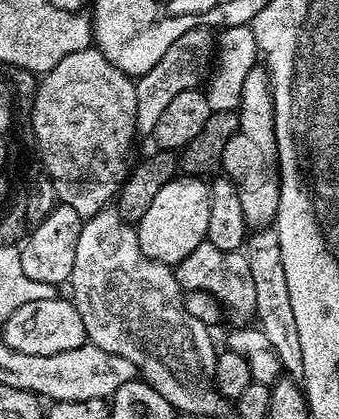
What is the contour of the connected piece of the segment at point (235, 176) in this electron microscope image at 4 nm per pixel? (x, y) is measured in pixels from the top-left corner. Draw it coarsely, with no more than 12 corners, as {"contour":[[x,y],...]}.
{"contour":[[268,75],[242,86],[240,123],[224,149],[244,221],[275,223],[280,200]]}

